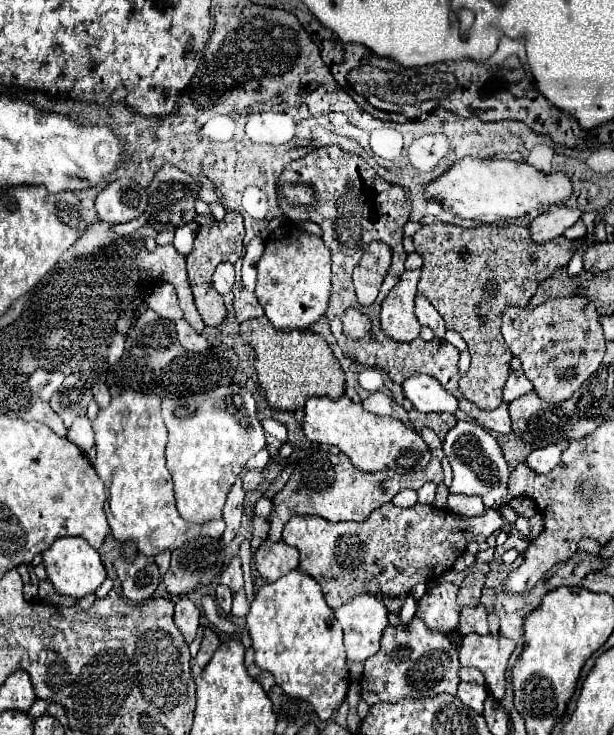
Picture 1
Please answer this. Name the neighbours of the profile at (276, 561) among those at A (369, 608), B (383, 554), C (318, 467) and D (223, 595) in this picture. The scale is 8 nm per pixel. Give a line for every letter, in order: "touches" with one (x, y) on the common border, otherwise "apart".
A: apart
B: touches (296, 548)
C: touches (274, 540)
D: apart

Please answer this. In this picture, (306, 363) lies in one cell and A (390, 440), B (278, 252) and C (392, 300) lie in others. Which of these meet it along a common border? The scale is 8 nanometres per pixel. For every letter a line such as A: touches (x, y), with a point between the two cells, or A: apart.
A: touches (321, 396)
B: touches (283, 328)
C: apart

